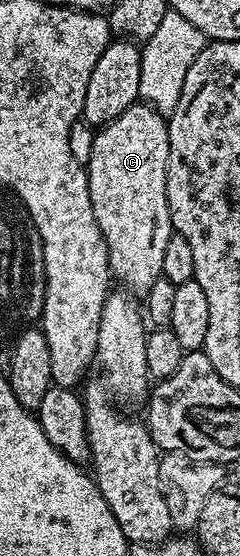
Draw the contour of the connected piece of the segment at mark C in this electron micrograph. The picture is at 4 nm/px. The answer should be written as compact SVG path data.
M137 103L122 111L122 115L118 115L118 119L114 119L109 125L97 128L95 135L90 163L86 168L90 207L108 248L108 267L111 276L115 280L117 277L125 285L121 285L125 290L147 295L150 287L162 276L162 259L165 258L166 245L174 234L166 195L166 171L170 151L168 123L151 105Z

